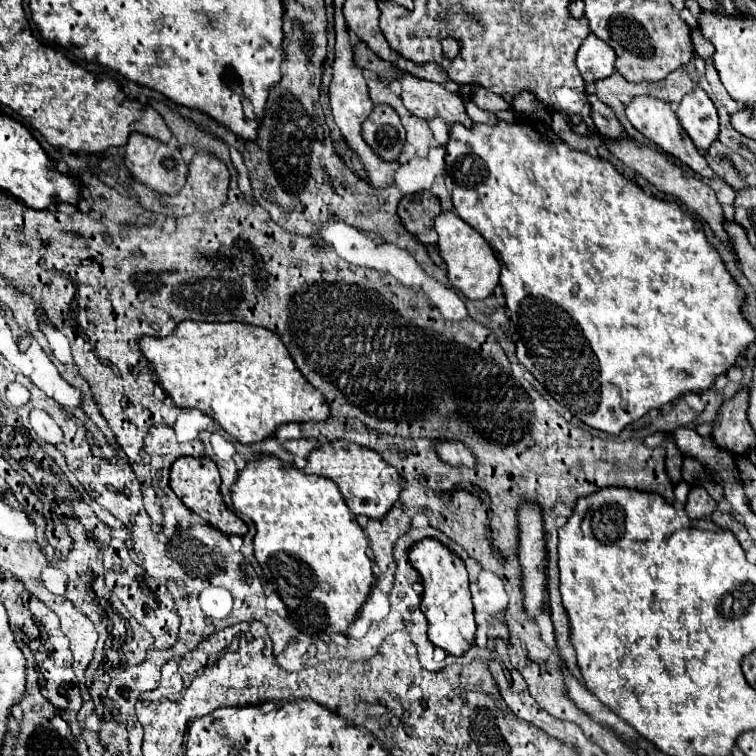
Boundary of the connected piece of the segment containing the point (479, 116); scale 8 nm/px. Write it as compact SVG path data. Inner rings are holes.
M464 101L464 103L466 103L466 109L468 109L470 117L474 119L474 123L488 123L488 125L498 123L498 119L496 119L496 115L494 115L494 113L488 113L488 111L484 111L484 109L476 107L472 101Z

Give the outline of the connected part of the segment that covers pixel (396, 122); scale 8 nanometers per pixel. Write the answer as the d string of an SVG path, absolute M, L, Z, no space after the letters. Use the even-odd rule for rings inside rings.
M376 105L368 119L362 123L366 143L386 161L396 161L404 147L404 127L398 113L390 105Z

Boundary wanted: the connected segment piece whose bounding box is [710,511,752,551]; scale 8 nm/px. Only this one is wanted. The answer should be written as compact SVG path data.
M714 511L714 513L710 515L710 519L716 521L720 527L732 531L732 533L738 537L738 541L740 541L740 545L742 545L744 551L750 549L750 545L752 545L752 537L750 537L748 529L744 527L744 523L740 523L732 513L728 513L728 511Z

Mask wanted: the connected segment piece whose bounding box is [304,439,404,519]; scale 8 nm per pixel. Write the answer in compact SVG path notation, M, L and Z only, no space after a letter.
M346 439L334 441L334 447L320 447L312 451L304 471L332 479L340 487L350 511L354 515L366 515L370 519L382 519L400 499L400 493L404 489L404 477L392 465L388 465L380 457L380 453Z

